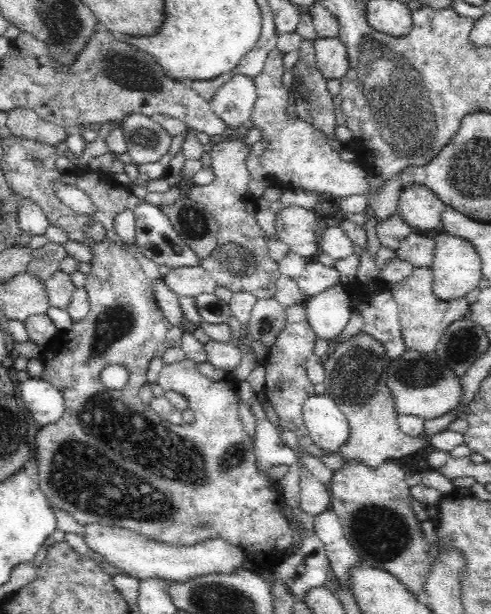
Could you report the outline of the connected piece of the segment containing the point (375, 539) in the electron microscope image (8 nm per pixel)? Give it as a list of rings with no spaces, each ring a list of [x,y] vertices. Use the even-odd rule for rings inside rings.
[[[348,460],[344,461],[342,467],[334,472],[328,489],[331,496],[331,509],[338,515],[345,539],[349,540],[358,556],[362,557],[364,565],[389,572],[398,577],[398,580],[406,585],[410,592],[422,597],[423,586],[431,566],[428,556],[430,544],[422,533],[421,521],[410,506],[413,498],[410,495],[410,487],[404,481],[404,476],[404,470],[394,461],[386,461],[372,468],[360,464],[357,460]]]

